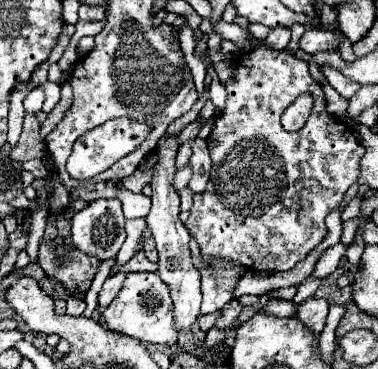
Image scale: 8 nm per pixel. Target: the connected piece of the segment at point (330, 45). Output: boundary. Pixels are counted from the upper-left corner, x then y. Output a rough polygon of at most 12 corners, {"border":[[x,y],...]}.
{"border":[[306,29],[302,51],[338,51],[342,33]]}

